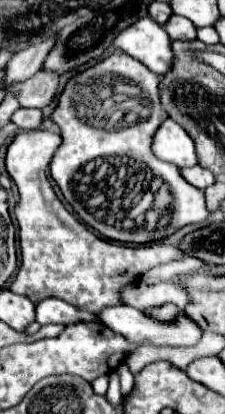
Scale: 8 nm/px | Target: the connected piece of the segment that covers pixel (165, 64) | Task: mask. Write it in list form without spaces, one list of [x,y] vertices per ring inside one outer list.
[[[151,18],[137,20],[131,28],[125,28],[115,38],[115,46],[143,62],[153,74],[163,76],[173,66],[171,38],[165,28]]]

